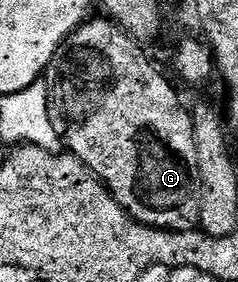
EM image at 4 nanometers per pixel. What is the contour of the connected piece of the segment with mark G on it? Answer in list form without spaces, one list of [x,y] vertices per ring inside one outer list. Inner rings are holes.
[[[90,18],[75,29],[69,37],[59,46],[59,50],[51,58],[45,70],[43,83],[49,88],[49,113],[51,126],[55,126],[55,134],[59,134],[62,145],[74,156],[87,165],[109,188],[109,193],[135,218],[140,224],[152,228],[167,228],[170,232],[191,232],[198,227],[197,219],[197,163],[195,162],[195,130],[193,129],[193,113],[188,107],[181,105],[175,89],[169,85],[169,80],[149,61],[149,56],[144,52],[142,45],[134,40],[125,29],[120,28],[108,18]]]

